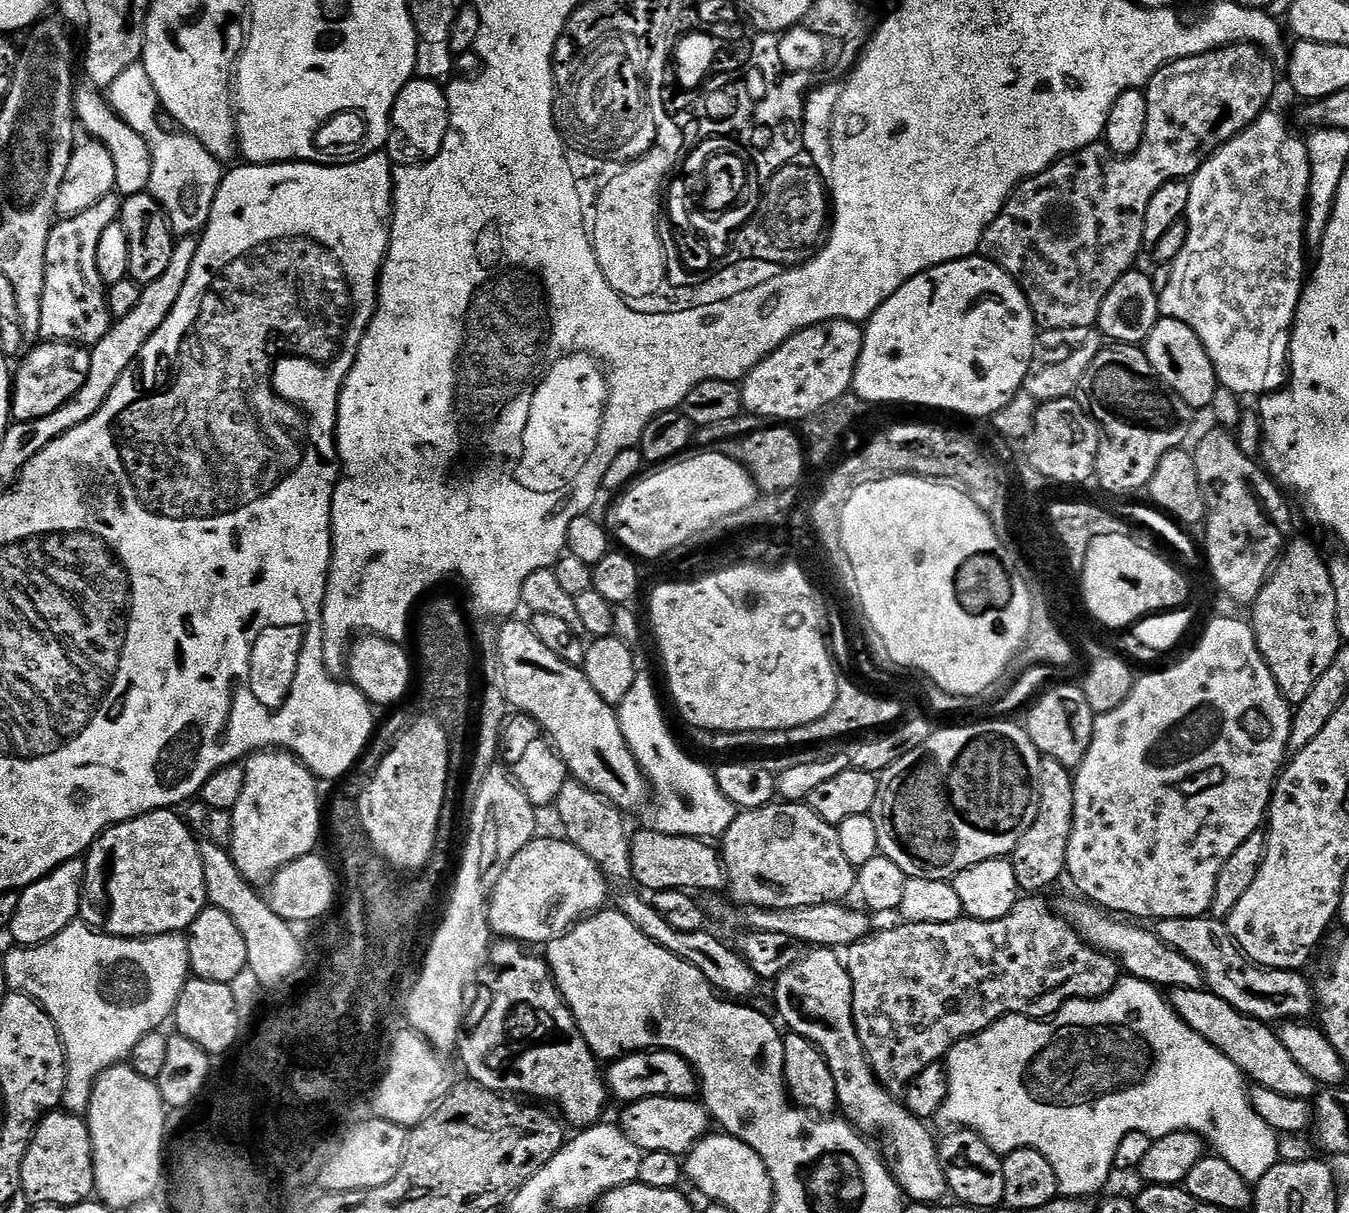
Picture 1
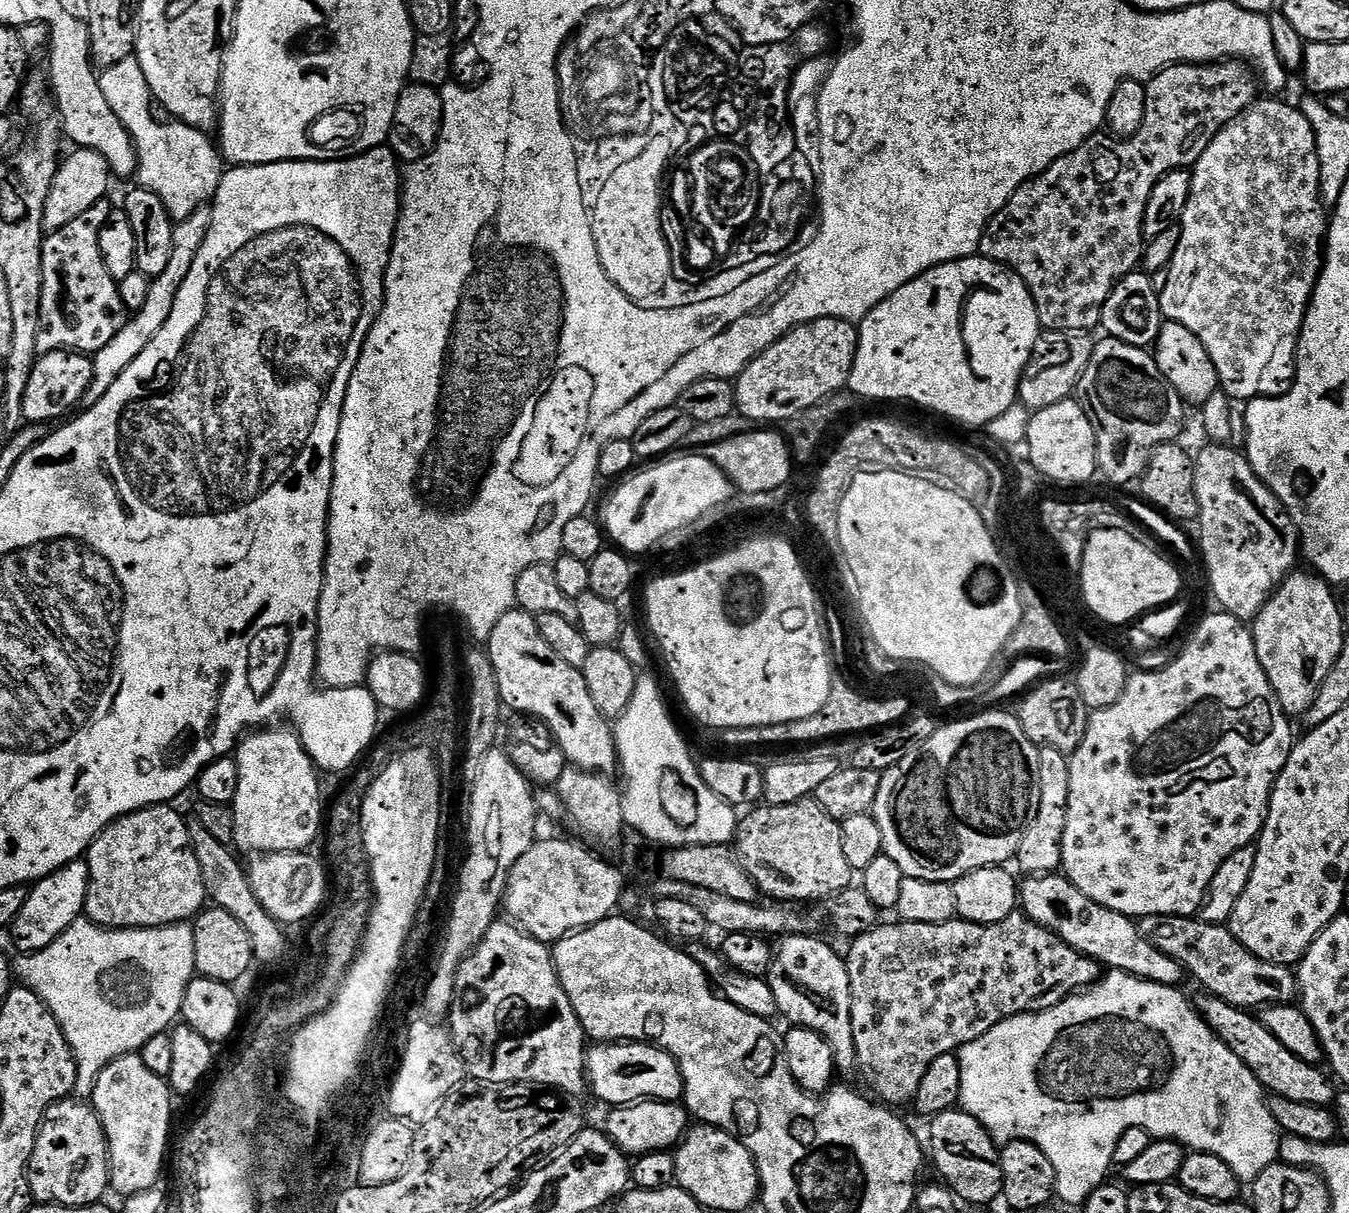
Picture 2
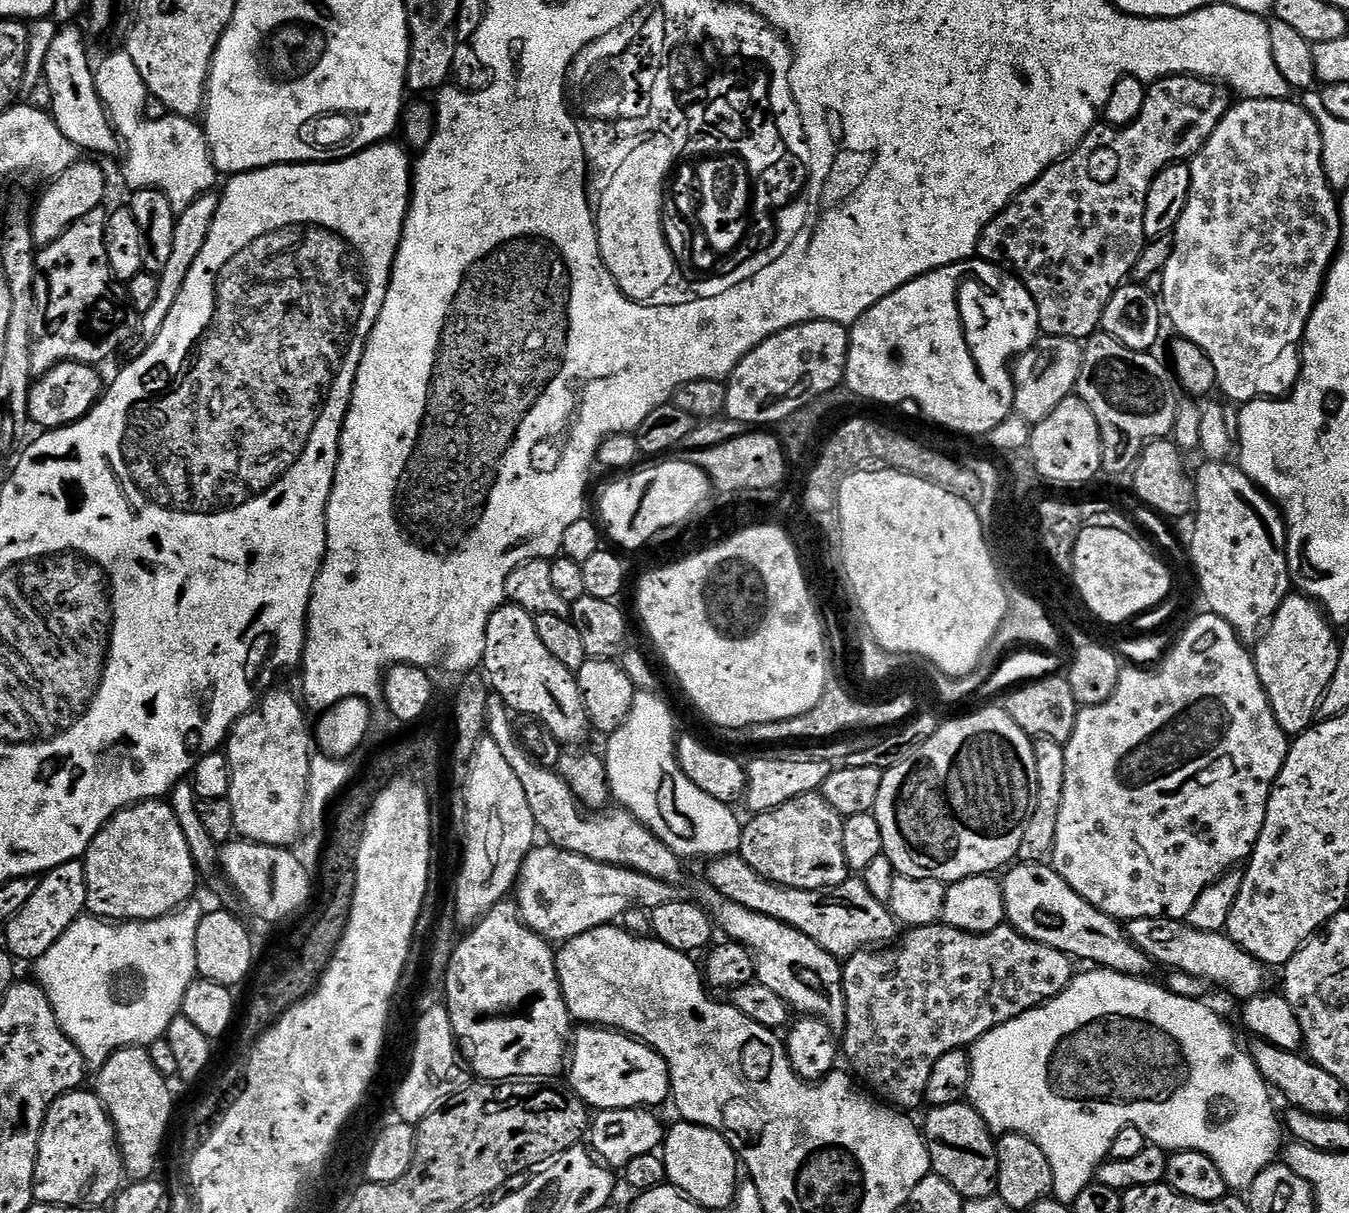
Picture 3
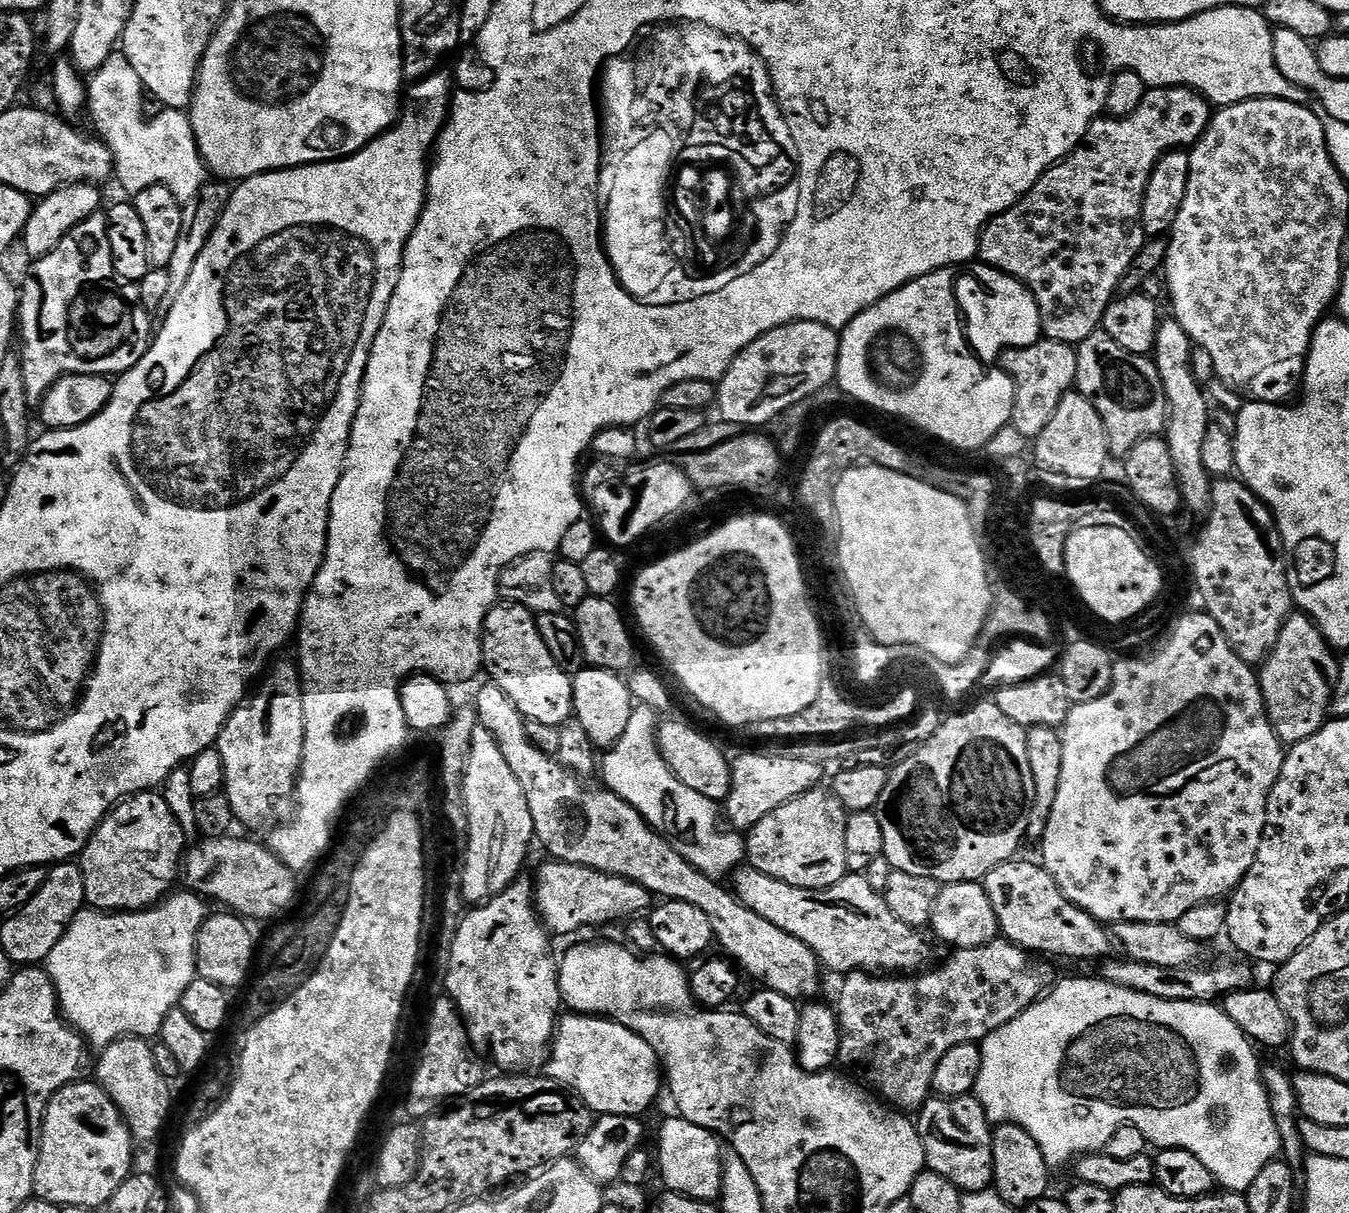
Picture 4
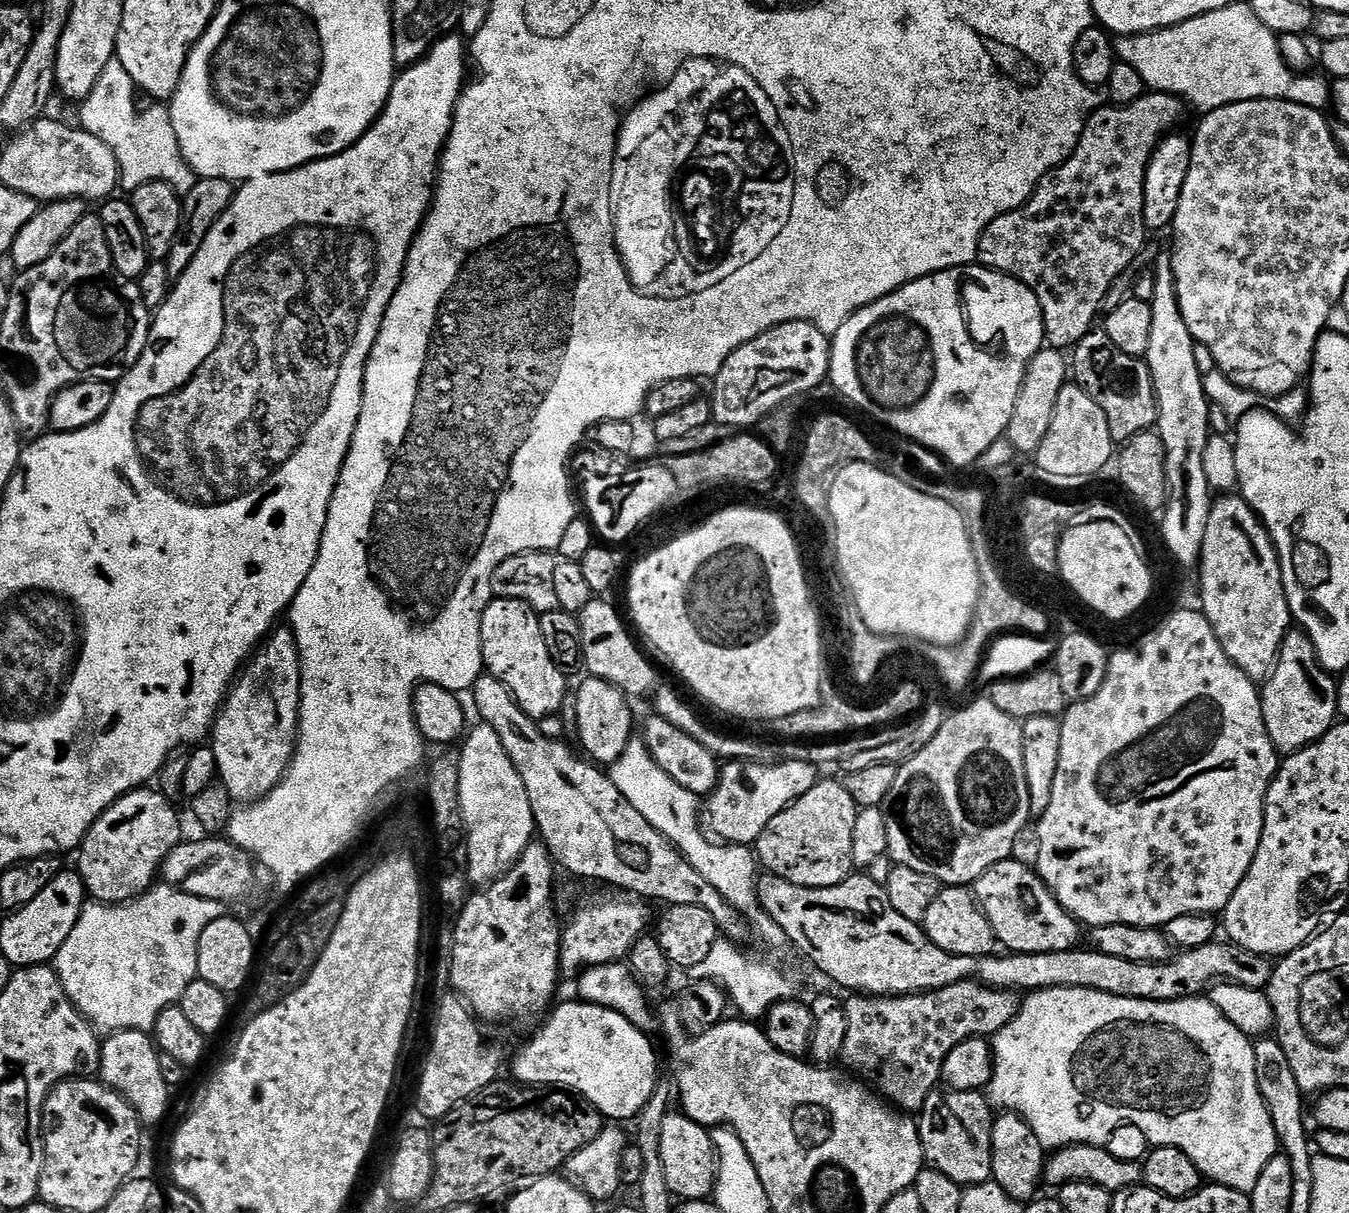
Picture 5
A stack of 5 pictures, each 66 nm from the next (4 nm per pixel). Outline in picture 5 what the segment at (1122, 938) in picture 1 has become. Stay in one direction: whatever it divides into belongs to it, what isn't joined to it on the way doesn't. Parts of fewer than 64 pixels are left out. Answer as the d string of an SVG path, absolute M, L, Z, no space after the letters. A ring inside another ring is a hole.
M1009 858L990 866L986 874L976 879L974 895L986 914L997 941L1009 953L1050 954L1070 950L1081 943L1081 924L1056 901L1056 895L1045 886L1035 867Z

